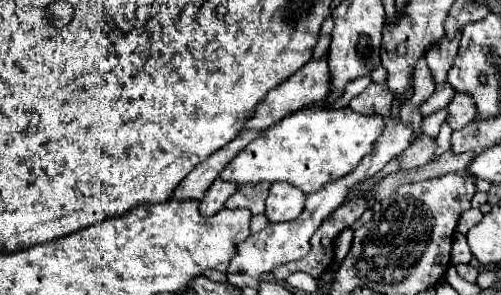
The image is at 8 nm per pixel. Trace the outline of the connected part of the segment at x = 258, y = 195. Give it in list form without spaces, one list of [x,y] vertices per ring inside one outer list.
[[[269,182],[255,184],[255,186],[239,186],[237,192],[225,202],[225,206],[227,208],[249,208],[253,214],[263,214],[269,188],[271,188]]]

